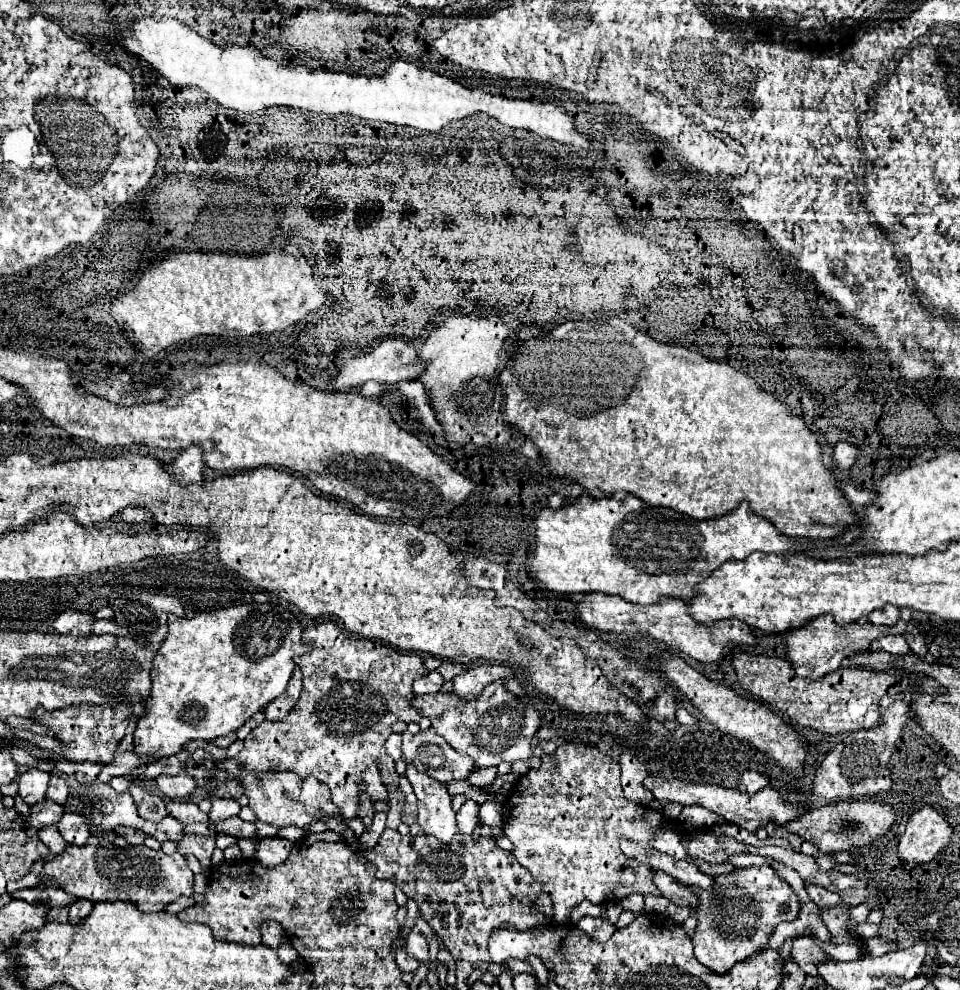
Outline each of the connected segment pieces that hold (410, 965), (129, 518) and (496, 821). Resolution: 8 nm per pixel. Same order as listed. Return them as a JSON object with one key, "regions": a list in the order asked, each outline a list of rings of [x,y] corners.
{"regions":[[[[405,941],[397,947],[397,953],[395,953],[395,955],[397,955],[395,959],[397,959],[397,965],[399,965],[401,971],[409,973],[409,971],[415,971],[415,969],[419,967],[419,963],[417,963],[417,961],[415,961],[407,951],[405,951]]],[[[133,506],[123,509],[120,515],[127,523],[139,523],[139,521],[143,521],[143,519],[151,519],[151,515],[149,515],[147,511]]],[[[487,801],[481,805],[481,823],[489,825],[489,827],[499,827],[501,825],[501,803],[497,801]]]]}

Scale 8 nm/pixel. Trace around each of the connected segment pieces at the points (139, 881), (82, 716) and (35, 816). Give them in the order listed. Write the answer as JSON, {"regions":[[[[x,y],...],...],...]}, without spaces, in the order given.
{"regions":[[[[93,835],[85,847],[67,847],[63,853],[47,861],[39,883],[45,883],[47,879],[55,879],[59,887],[73,897],[85,897],[93,903],[133,901],[145,913],[161,911],[167,903],[181,895],[193,895],[191,869],[187,867],[187,857],[179,851],[165,855],[163,851],[147,849],[145,845],[117,847],[103,837]]],[[[81,703],[75,707],[65,707],[59,711],[45,711],[41,707],[37,707],[35,711],[35,721],[41,725],[49,725],[51,729],[55,729],[57,739],[61,739],[67,749],[61,757],[69,759],[69,761],[95,761],[95,763],[109,763],[113,761],[115,755],[115,747],[121,741],[121,737],[125,737],[127,733],[127,719],[133,713],[131,705],[125,703],[117,703],[117,709],[113,709],[111,705],[91,705],[91,703]]],[[[43,801],[43,803],[37,803],[31,807],[31,815],[27,819],[27,823],[31,827],[47,827],[47,825],[55,825],[61,821],[61,815],[65,813],[65,807],[63,805],[57,805],[53,801]]]]}

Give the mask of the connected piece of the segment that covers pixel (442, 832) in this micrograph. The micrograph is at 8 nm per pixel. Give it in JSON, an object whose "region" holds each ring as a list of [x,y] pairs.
{"region":[[[407,763],[407,779],[413,785],[419,805],[419,825],[427,835],[437,837],[441,843],[449,845],[459,833],[455,811],[451,809],[451,795],[443,783],[419,773],[411,763]]]}

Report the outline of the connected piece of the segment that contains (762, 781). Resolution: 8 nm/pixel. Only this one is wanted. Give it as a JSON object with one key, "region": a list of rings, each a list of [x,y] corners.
{"region":[[[745,771],[741,777],[741,787],[745,789],[745,793],[757,793],[767,787],[767,779],[757,771]]]}

